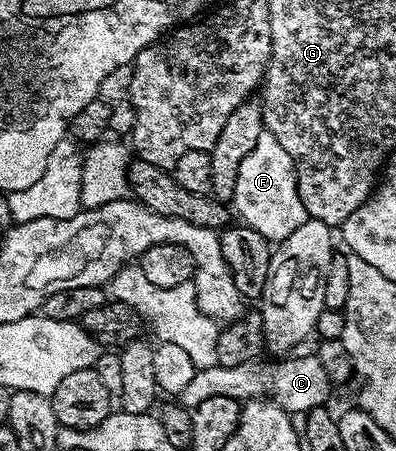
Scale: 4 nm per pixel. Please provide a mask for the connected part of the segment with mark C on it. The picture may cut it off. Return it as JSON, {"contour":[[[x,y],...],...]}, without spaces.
{"contour":[[[310,353],[300,355],[297,359],[288,358],[292,357],[281,358],[284,360],[276,365],[264,363],[265,361],[253,361],[233,367],[217,365],[197,370],[190,385],[179,393],[179,406],[191,409],[202,405],[202,401],[207,401],[210,397],[234,397],[241,401],[274,397],[275,403],[289,413],[297,413],[296,411],[307,413],[313,411],[315,407],[325,406],[329,402],[328,394],[334,390],[334,384],[328,379],[318,355]]]}

